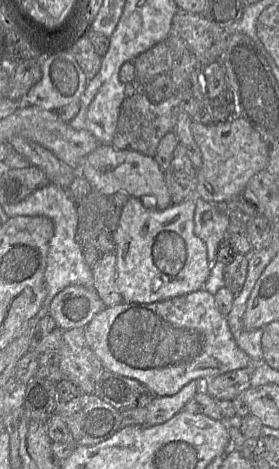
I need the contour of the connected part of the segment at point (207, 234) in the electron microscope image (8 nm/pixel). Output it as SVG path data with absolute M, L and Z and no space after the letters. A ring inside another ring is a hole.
M200 197L196 198L194 233L206 244L210 264L216 262L217 247L227 237L229 225L230 216L217 205Z

